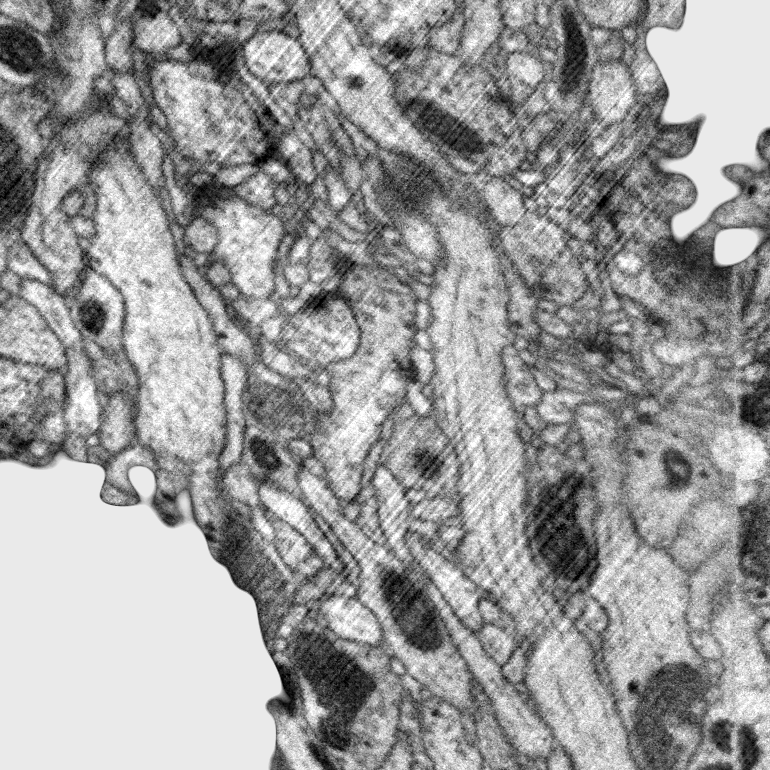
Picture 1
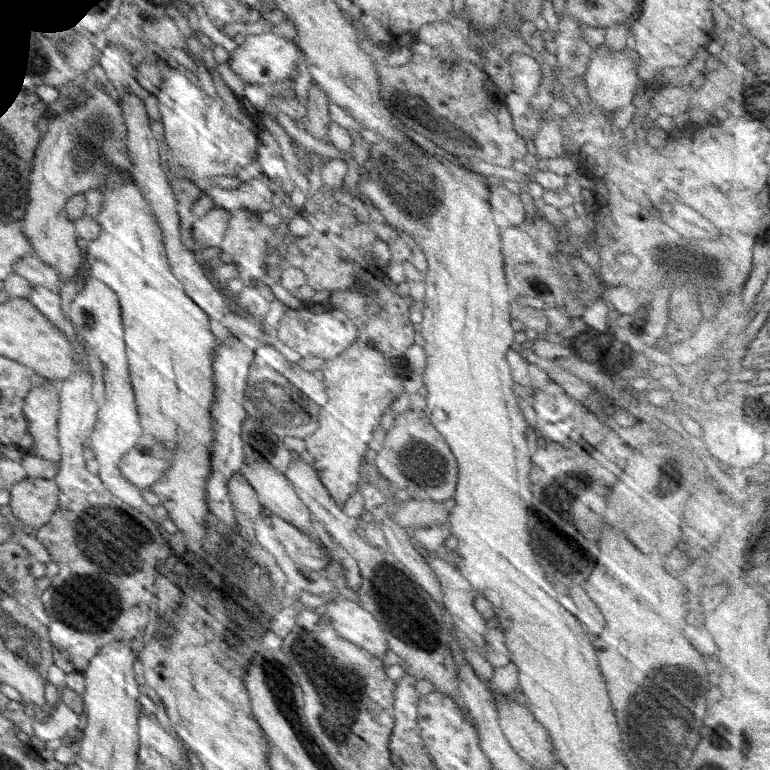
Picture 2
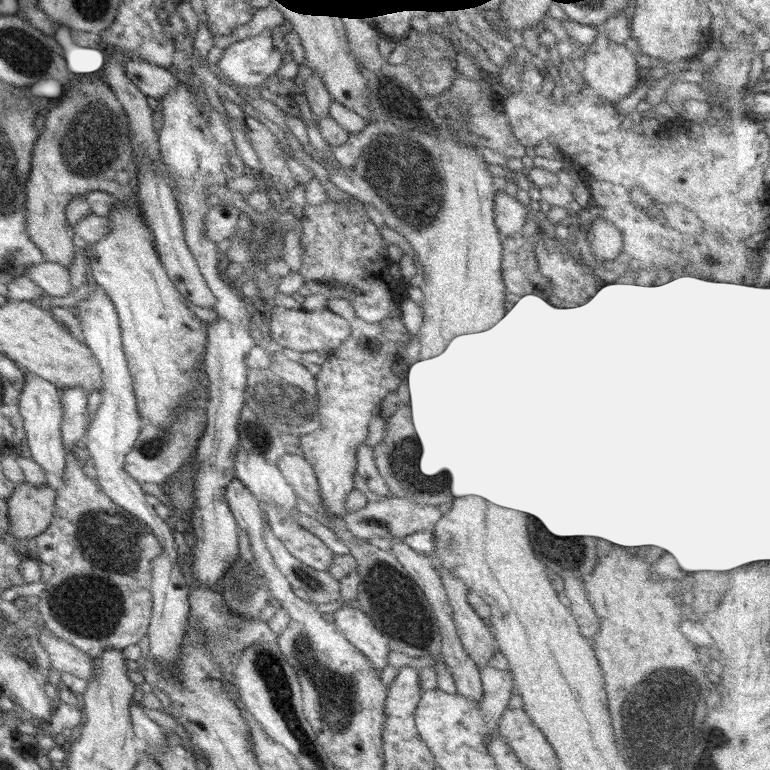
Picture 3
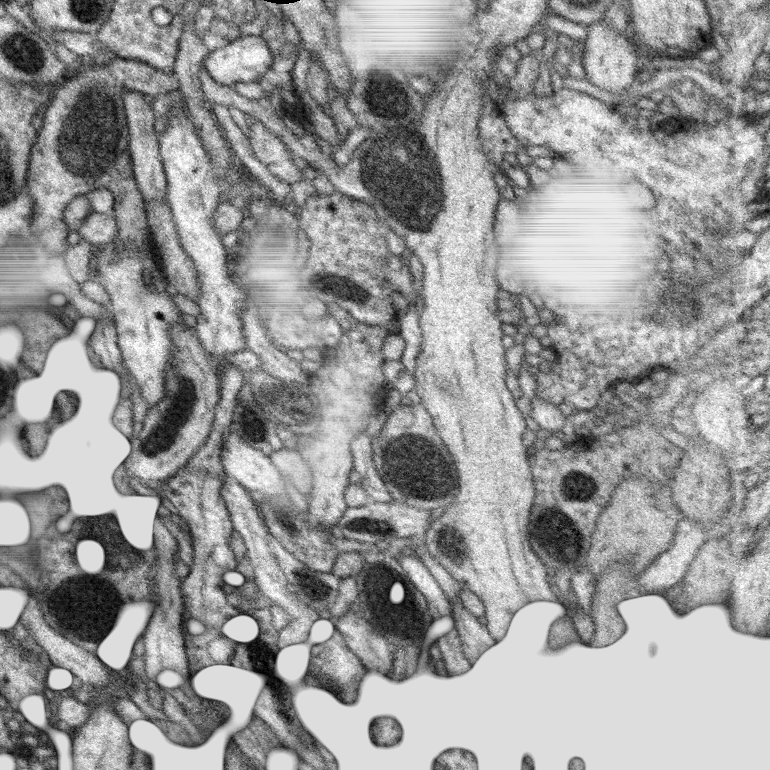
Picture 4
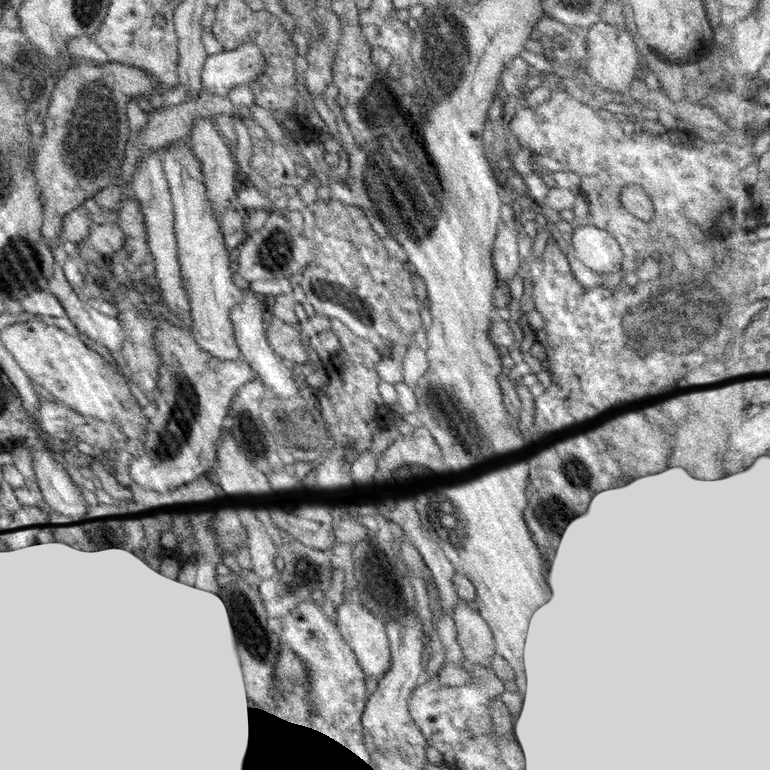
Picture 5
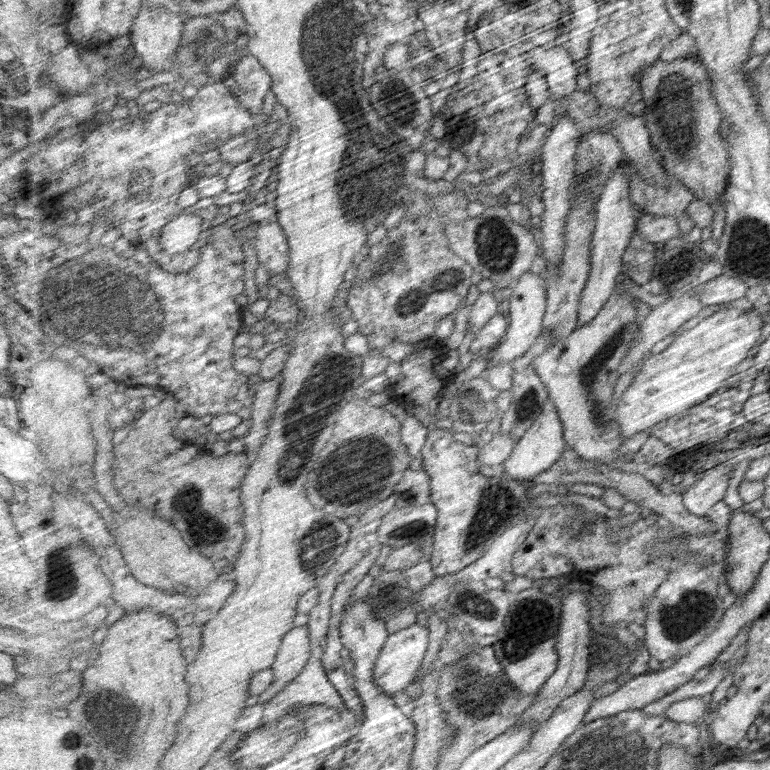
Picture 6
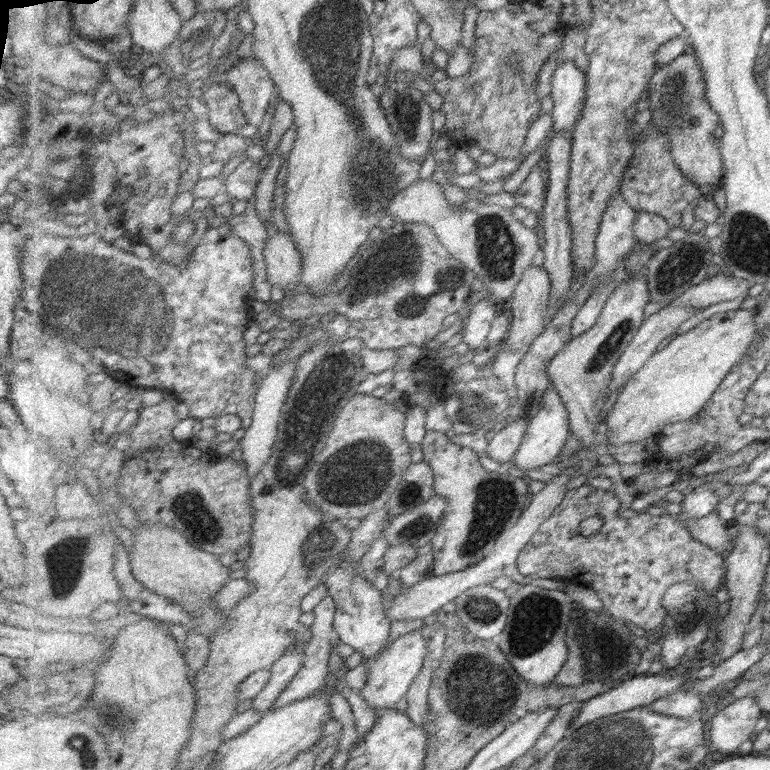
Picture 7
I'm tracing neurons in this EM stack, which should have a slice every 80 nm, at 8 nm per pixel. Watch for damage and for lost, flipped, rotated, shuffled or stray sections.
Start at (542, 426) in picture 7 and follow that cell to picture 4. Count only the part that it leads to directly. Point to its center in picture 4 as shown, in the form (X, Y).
(254, 471)

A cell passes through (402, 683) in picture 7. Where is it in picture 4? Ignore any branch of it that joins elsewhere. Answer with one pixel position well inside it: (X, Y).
(359, 636)

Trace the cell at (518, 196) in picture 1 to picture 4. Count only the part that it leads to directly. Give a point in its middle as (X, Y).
(509, 219)

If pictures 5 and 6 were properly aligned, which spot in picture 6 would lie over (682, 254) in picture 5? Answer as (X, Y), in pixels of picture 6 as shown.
(90, 242)

